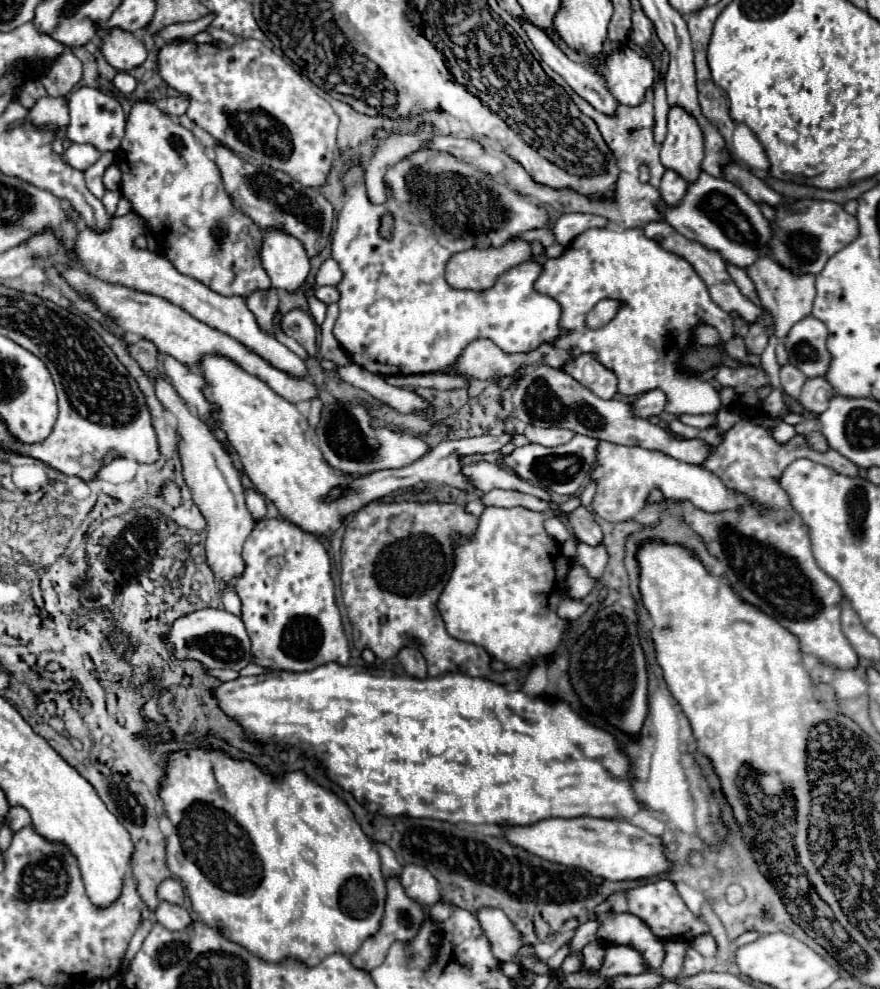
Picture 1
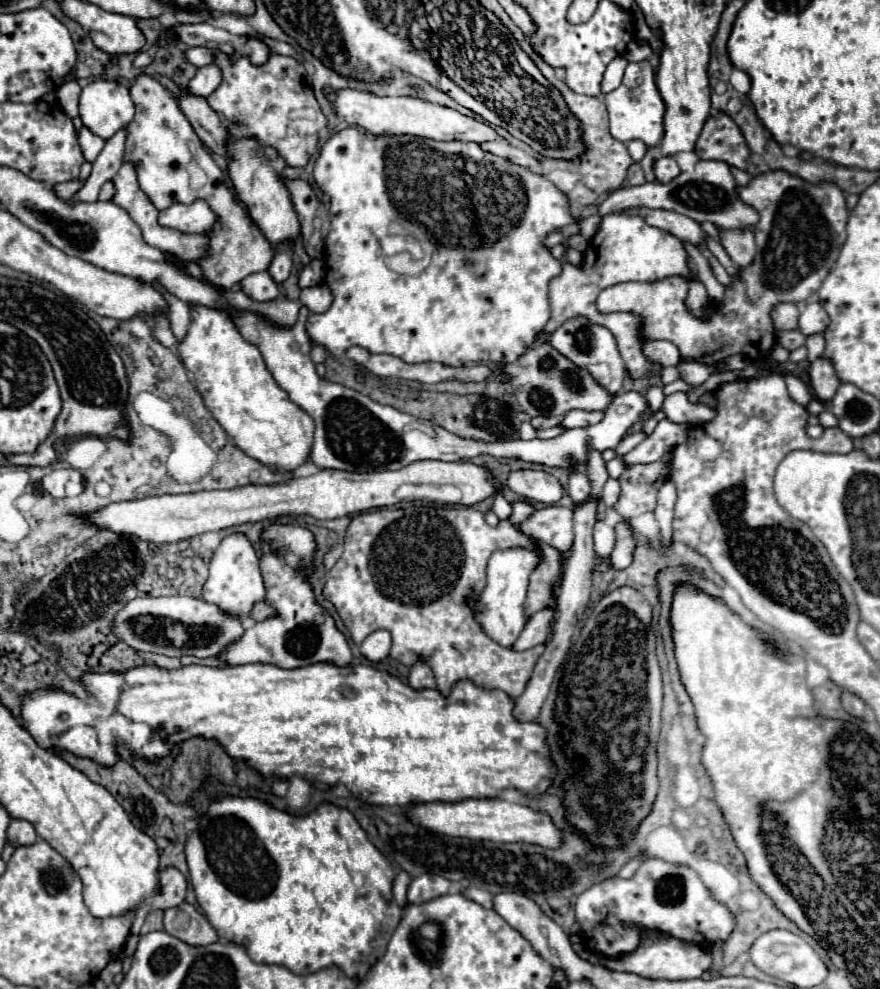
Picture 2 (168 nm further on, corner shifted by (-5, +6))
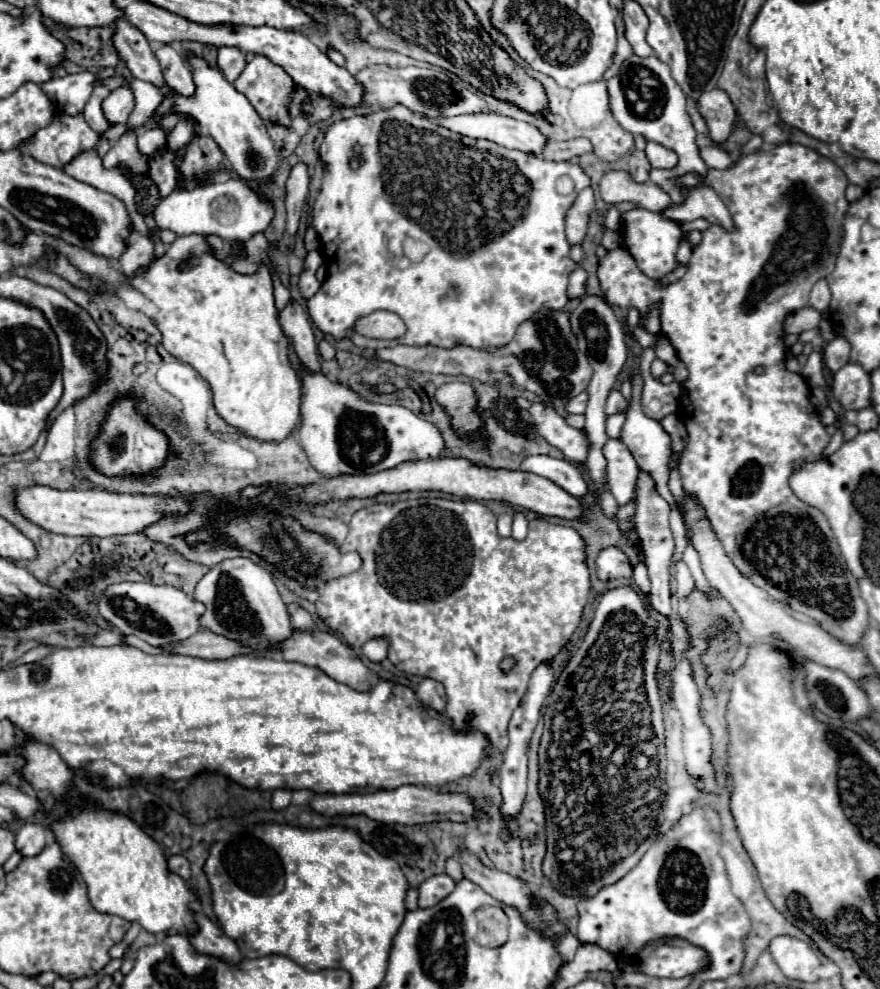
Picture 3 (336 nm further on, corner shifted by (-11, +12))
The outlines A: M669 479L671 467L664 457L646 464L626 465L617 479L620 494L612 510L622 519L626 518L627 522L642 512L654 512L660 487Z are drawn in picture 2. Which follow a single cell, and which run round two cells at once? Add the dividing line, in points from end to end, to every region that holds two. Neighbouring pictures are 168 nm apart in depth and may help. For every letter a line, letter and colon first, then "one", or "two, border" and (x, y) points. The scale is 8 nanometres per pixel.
A: one

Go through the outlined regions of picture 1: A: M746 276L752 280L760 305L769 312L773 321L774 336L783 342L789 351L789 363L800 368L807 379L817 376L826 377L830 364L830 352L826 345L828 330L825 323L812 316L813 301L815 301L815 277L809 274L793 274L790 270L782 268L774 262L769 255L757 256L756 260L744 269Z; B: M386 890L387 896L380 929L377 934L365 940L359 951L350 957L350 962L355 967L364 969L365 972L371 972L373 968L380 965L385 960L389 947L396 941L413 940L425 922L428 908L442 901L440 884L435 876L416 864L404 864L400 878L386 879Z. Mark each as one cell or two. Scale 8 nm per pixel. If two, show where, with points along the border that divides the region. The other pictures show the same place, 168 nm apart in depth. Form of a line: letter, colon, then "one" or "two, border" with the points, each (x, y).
A: two, border (811, 315), (809, 314), (799, 319), (788, 330), (783, 341)
B: two, border (398, 878), (404, 893), (410, 899), (427, 908)

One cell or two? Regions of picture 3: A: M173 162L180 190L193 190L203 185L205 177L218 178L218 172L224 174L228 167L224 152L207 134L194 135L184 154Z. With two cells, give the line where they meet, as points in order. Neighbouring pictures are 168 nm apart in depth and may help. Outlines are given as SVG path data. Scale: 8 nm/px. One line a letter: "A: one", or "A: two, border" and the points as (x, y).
A: one

